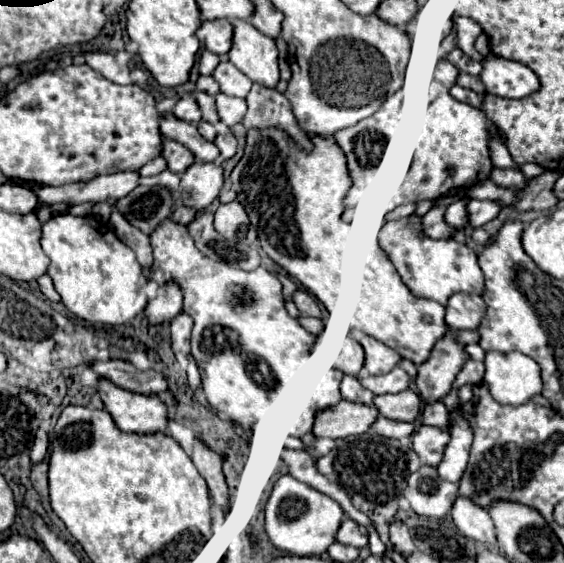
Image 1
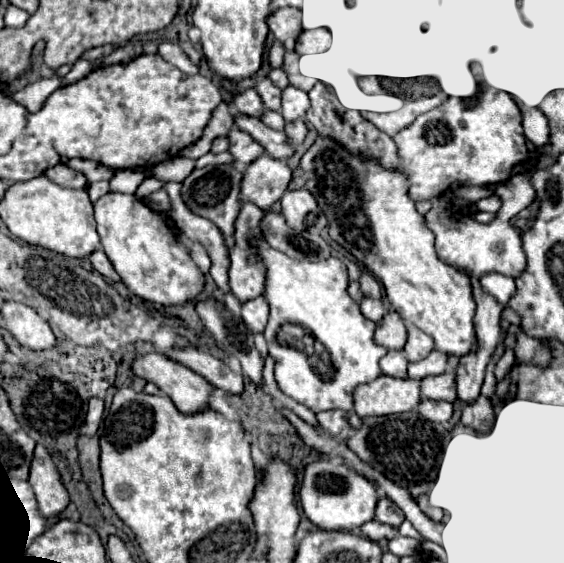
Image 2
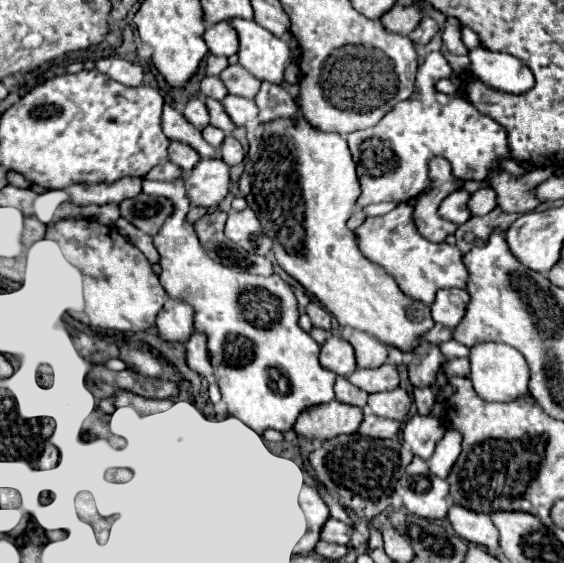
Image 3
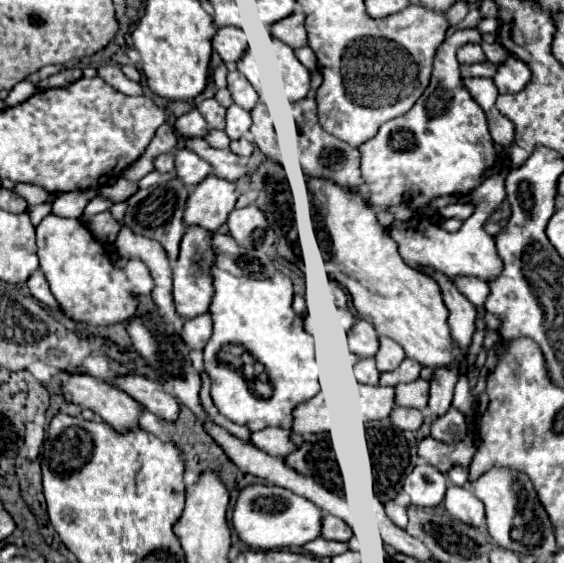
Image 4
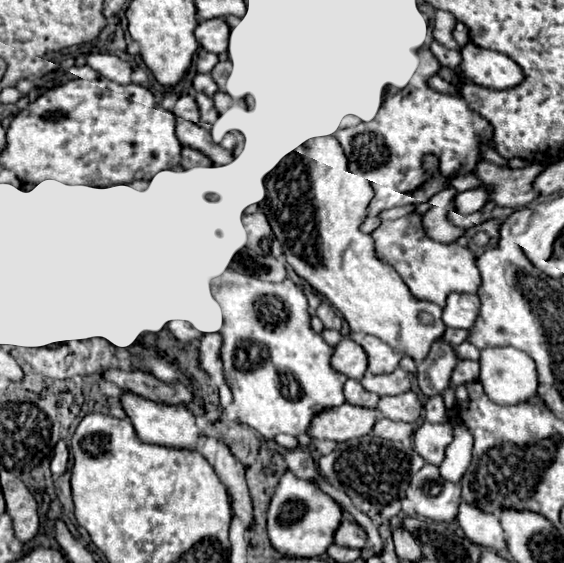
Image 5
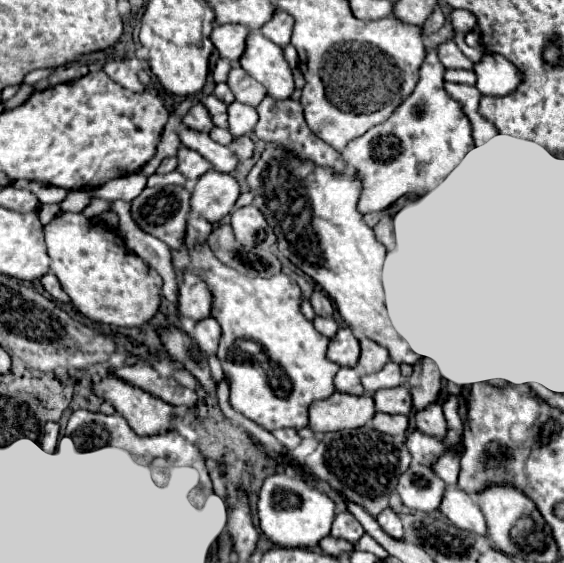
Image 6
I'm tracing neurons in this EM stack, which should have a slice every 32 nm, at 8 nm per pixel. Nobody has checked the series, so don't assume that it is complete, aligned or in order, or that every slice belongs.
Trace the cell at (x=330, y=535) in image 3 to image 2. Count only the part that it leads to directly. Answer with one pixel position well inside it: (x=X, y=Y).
(x=388, y=513)

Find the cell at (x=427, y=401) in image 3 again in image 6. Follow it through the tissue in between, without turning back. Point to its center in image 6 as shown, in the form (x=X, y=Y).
(x=431, y=421)

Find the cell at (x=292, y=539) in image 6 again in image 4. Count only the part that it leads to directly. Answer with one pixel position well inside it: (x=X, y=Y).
(x=269, y=518)

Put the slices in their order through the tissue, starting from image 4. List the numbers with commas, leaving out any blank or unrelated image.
4, 2, 6, 1, 5, 3

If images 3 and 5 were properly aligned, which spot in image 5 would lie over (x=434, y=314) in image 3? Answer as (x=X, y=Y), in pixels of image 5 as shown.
(x=444, y=318)

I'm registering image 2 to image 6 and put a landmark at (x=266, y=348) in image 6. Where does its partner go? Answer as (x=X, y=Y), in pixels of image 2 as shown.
(x=312, y=332)

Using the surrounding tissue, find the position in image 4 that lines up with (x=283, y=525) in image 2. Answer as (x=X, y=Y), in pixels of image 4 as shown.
(x=213, y=548)

